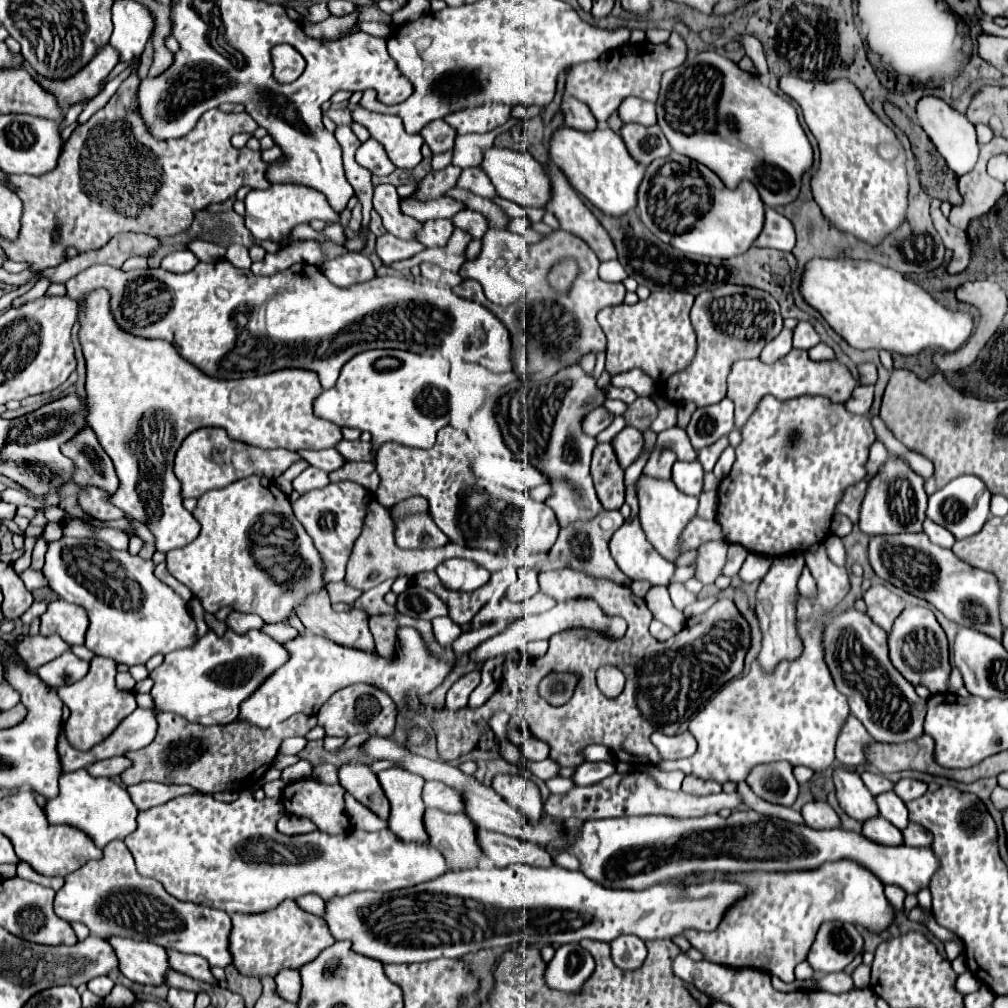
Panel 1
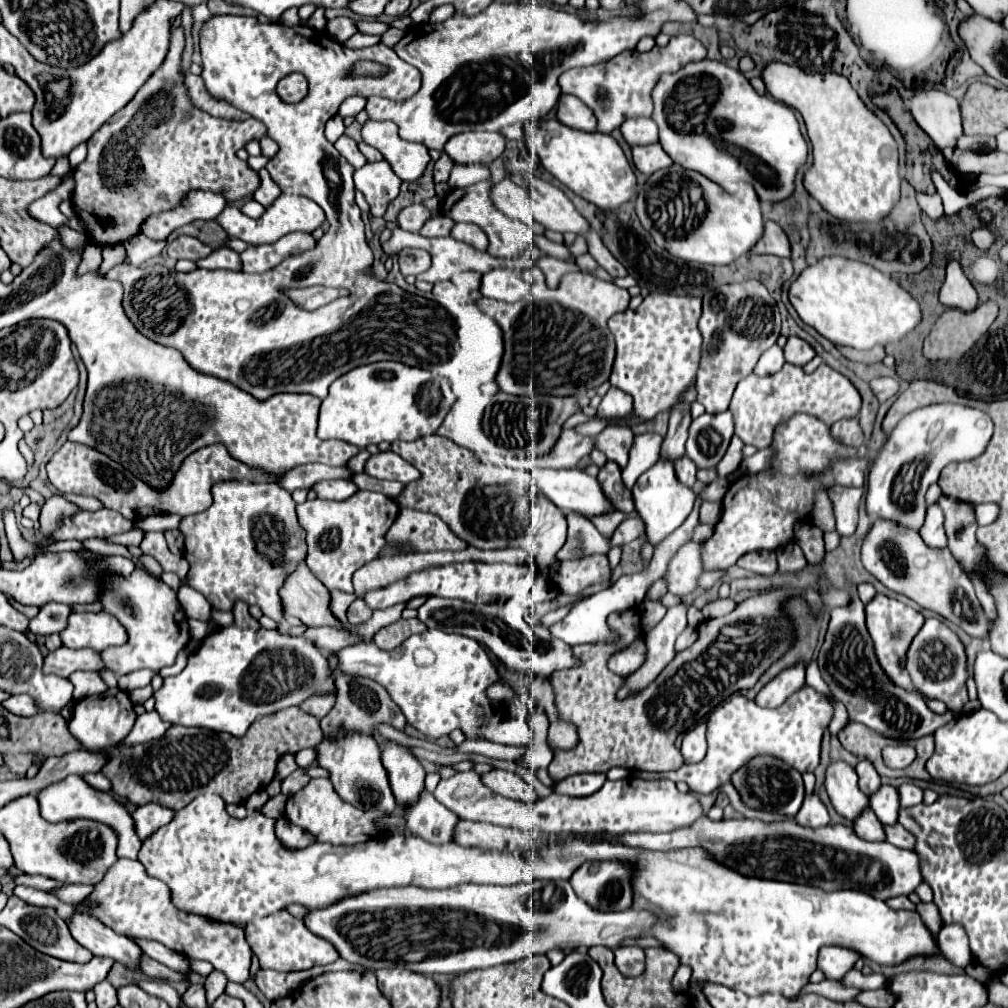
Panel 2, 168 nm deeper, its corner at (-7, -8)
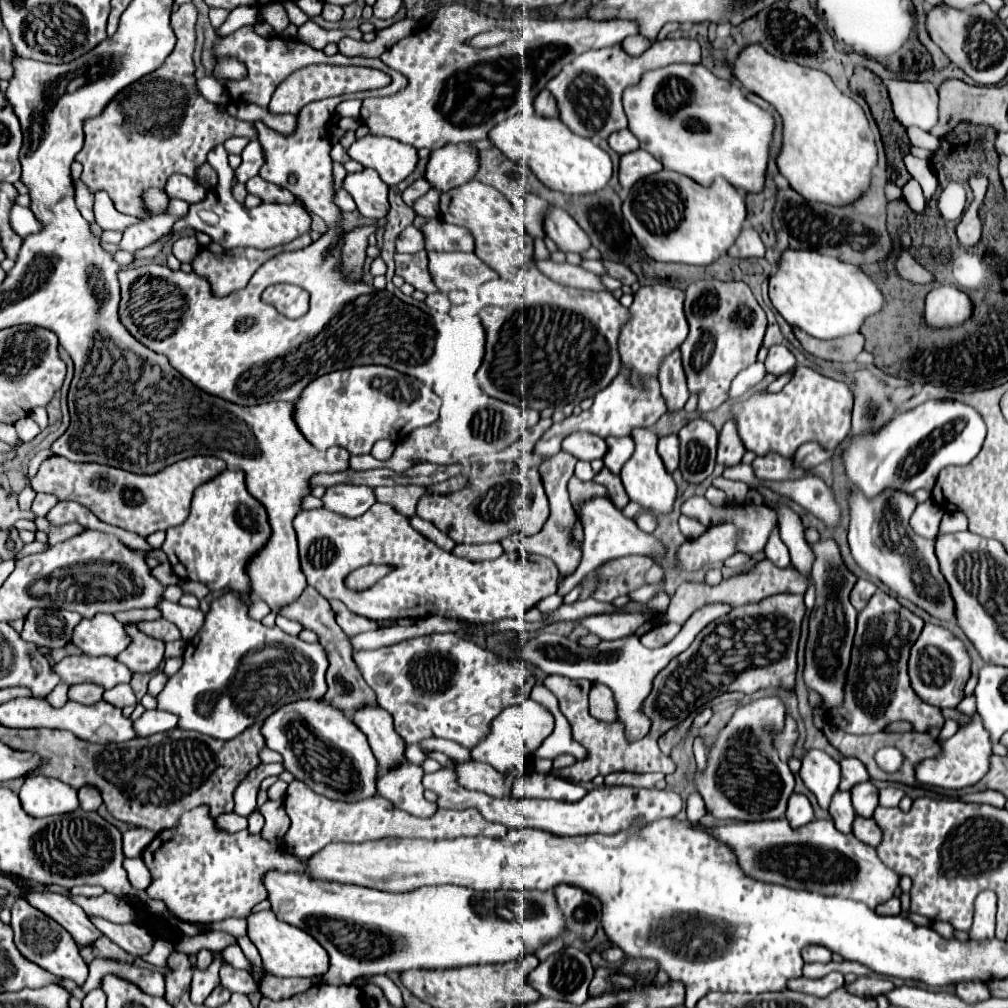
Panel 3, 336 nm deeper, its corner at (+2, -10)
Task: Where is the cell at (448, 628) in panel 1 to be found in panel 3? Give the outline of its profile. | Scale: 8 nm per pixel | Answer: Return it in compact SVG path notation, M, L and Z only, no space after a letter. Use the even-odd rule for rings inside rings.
M432 633L426 637L406 639L390 647L356 651L354 661L358 663L366 683L374 689L378 705L392 715L394 729L406 743L420 743L428 737L442 737L472 749L486 735L490 721L500 715L502 709L528 699L536 683L534 675L528 671L522 659L504 661L492 651L478 647L474 641L456 633Z

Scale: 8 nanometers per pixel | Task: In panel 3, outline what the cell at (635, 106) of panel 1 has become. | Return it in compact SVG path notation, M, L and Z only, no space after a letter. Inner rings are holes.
M622 129L622 131L616 131L608 137L608 145L618 155L624 155L624 153L638 149L638 139L630 133L630 129Z

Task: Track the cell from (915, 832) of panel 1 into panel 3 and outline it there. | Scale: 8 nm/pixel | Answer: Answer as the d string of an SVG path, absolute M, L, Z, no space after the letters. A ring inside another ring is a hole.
M856 815L854 819L854 831L852 831L860 841L870 843L872 847L876 847L882 839L882 831L878 829L874 819L862 819L860 815Z

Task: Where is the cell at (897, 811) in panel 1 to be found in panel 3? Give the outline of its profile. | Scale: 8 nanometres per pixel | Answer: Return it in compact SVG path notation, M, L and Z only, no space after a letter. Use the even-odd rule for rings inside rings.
M866 781L866 783L858 783L858 787L852 787L850 793L852 793L854 811L862 817L872 817L878 805L878 789L870 781Z

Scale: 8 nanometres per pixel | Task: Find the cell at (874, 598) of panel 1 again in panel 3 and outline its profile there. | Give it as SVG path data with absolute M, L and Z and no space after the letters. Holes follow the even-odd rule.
M878 591L870 599L870 603L858 613L850 671L846 673L846 703L826 713L826 721L830 725L852 735L878 733L894 721L910 721L918 733L928 733L930 727L942 729L942 711L918 699L908 679L908 655L922 627L924 621L888 593Z

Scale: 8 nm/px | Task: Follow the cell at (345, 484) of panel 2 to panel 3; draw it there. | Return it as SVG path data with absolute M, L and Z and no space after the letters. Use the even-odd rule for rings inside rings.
M334 485L326 491L322 501L324 507L334 513L358 517L364 515L364 511L372 507L372 503L376 503L376 495L374 489L366 485Z

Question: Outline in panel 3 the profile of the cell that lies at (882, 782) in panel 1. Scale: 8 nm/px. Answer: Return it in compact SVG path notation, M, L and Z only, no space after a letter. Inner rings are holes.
M842 759L840 761L840 769L842 769L842 779L840 779L840 789L842 791L850 791L856 783L868 781L868 771L864 767L862 761L858 759Z

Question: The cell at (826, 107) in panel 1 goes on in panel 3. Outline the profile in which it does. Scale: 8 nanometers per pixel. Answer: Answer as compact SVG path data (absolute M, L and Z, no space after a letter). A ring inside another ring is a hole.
M748 45L734 59L732 75L742 83L746 91L762 97L778 111L782 119L782 147L776 157L776 165L794 191L798 191L808 201L820 201L828 205L848 205L868 189L872 167L876 165L878 159L874 137L870 133L862 107L850 97L846 97L842 91L838 91L838 87L826 73L778 59L770 55L764 47Z

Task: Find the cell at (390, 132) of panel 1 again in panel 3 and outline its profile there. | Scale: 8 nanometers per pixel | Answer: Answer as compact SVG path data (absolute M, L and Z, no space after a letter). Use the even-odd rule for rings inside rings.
M378 135L356 139L346 153L362 167L378 171L380 179L386 185L398 185L404 181L418 163L414 147Z

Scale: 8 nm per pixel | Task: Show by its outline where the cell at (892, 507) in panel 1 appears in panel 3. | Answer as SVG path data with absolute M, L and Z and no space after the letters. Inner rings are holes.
M926 401L910 411L898 413L876 435L852 439L842 453L848 479L866 495L874 497L884 487L894 487L906 493L916 489L932 489L940 469L948 465L968 465L978 453L986 437L982 415L962 401ZM908 457L908 473L906 473Z

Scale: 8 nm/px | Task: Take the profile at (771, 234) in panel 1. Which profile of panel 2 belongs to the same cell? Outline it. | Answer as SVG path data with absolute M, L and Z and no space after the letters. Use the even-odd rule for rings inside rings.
M765 221L763 239L751 249L755 255L777 255L791 257L791 243L787 241L787 233L783 233L781 225L775 221Z

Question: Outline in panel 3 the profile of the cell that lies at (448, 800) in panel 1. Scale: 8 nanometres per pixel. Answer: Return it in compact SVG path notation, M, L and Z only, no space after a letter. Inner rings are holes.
M440 769L434 773L426 773L422 779L424 787L438 793L438 807L446 809L468 809L474 807L482 813L484 819L492 823L502 823L506 827L534 827L554 835L588 835L588 833L618 833L630 827L630 823L638 817L644 821L656 821L664 817L676 817L676 813L684 807L680 795L672 791L660 789L636 789L636 787L600 787L586 793L584 799L576 803L552 801L552 799L514 799L514 797L490 797L480 791L468 791L456 783L456 775L452 769Z

